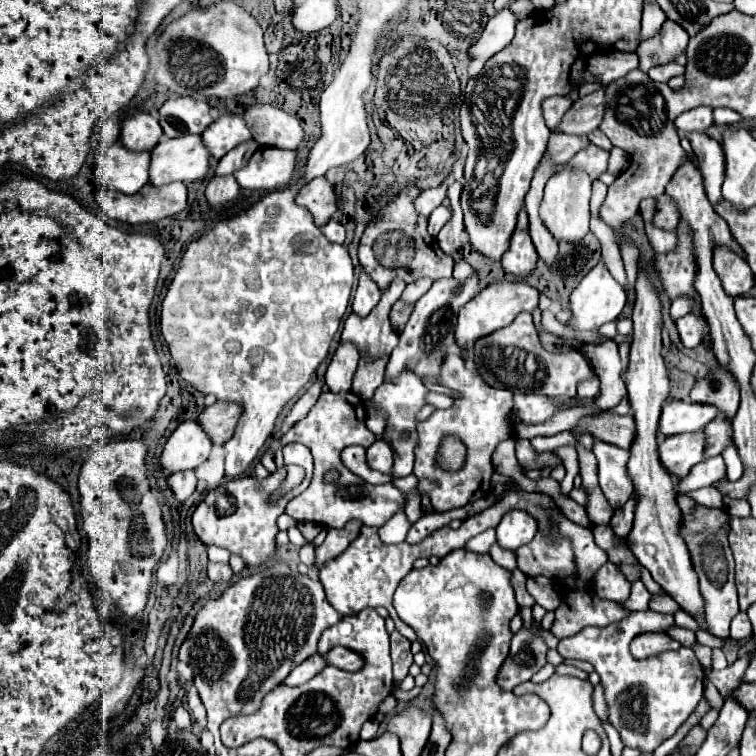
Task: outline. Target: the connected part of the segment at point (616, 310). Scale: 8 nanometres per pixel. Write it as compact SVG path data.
M599 262L599 264L579 282L579 286L573 290L573 294L571 294L571 306L569 306L569 308L571 308L571 320L569 320L565 326L569 326L571 330L577 330L577 332L597 330L597 328L601 328L603 324L613 322L613 320L621 314L625 302L627 302L627 294L625 294L625 290L623 290L623 286L617 284L615 278L613 278L613 276L609 274L609 270L605 268L605 264Z

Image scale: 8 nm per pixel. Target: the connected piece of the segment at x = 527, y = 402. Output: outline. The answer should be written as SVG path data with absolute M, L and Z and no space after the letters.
M517 392L515 394L515 406L513 406L513 412L515 416L519 416L523 422L527 424L539 424L539 422L545 422L549 420L557 410L555 404L549 402L547 396L541 396L541 394L521 394Z

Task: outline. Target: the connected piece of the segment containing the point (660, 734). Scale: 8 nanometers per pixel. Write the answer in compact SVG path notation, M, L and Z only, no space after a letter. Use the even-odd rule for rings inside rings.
M639 610L627 614L623 622L613 622L611 626L585 626L579 634L563 638L557 644L557 652L563 658L575 658L593 664L595 672L601 676L609 722L617 728L621 742L629 748L637 748L641 754L651 754L663 740L671 738L704 695L705 672L691 648L679 648L675 652L665 652L645 660L637 660L629 652L629 642L639 632L665 630L673 624L675 622L671 614ZM667 700L671 700L669 706Z

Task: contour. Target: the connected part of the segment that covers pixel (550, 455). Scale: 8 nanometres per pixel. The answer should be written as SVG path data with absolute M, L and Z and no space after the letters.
M517 440L517 460L525 470L541 470L545 466L555 468L563 464L563 460L555 452L537 452L529 444L529 440Z

